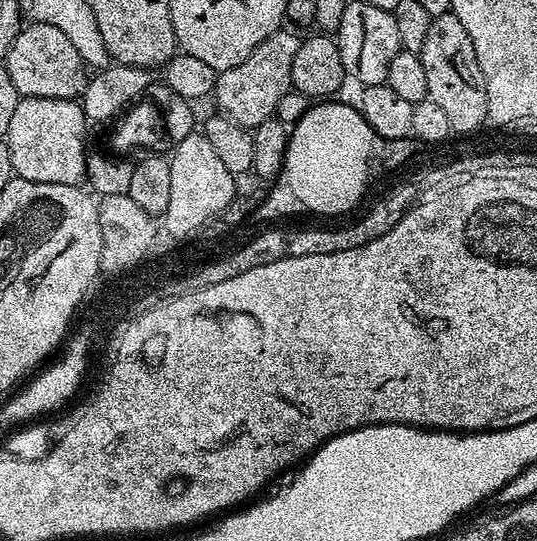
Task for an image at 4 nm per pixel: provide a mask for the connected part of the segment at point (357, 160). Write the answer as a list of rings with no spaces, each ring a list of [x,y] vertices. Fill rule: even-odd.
[[[317,101],[310,106],[309,111],[303,113],[297,123],[292,124],[289,133],[289,144],[285,150],[285,160],[281,166],[281,172],[277,174],[277,178],[272,180],[273,187],[268,192],[264,192],[261,203],[255,212],[256,218],[261,219],[281,219],[284,215],[301,215],[304,211],[314,211],[317,215],[341,215],[344,211],[349,211],[361,198],[365,195],[365,186],[369,183],[369,175],[373,175],[376,171],[381,171],[385,167],[385,159],[389,159],[393,155],[393,151],[386,140],[379,137],[379,133],[375,133],[375,129],[371,129],[371,125],[367,125],[367,121],[362,117],[360,110],[356,106],[353,107],[349,103],[333,103],[337,101]]]

